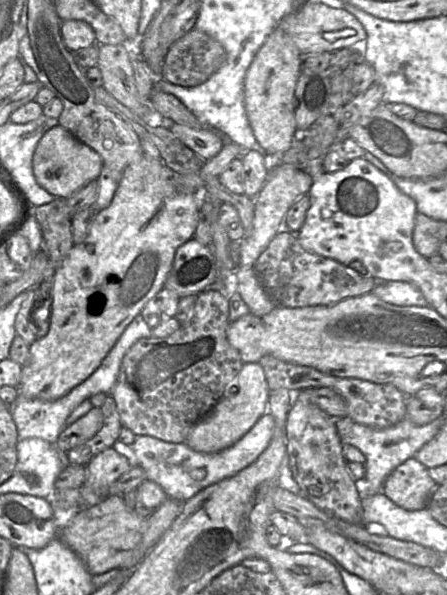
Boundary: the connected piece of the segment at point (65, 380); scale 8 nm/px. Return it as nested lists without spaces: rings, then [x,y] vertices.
[[[143,155],[139,162],[130,164],[124,170],[110,205],[105,209],[95,212],[85,239],[79,244],[74,244],[66,258],[55,269],[49,329],[44,336],[38,337],[29,347],[29,360],[22,366],[20,382],[17,386],[18,395],[28,399],[45,401],[54,401],[65,396],[75,386],[86,380],[100,366],[125,328],[141,313],[146,303],[164,288],[164,283],[173,265],[176,250],[194,237],[199,221],[199,197],[201,196],[178,192],[175,187],[177,176],[183,175],[176,174],[162,161],[149,155]]]

